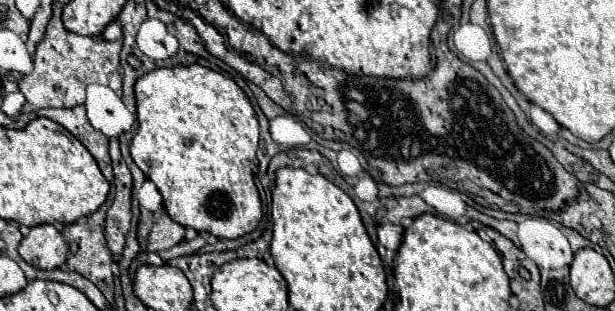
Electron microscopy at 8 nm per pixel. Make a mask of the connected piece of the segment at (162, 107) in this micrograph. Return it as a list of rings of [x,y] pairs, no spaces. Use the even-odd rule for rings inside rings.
[[[202,65],[160,67],[136,81],[136,109],[138,129],[130,143],[130,153],[134,163],[162,193],[170,219],[184,227],[194,227],[198,233],[208,231],[220,239],[236,239],[252,233],[262,219],[260,195],[252,173],[260,129],[244,91],[232,79]]]

